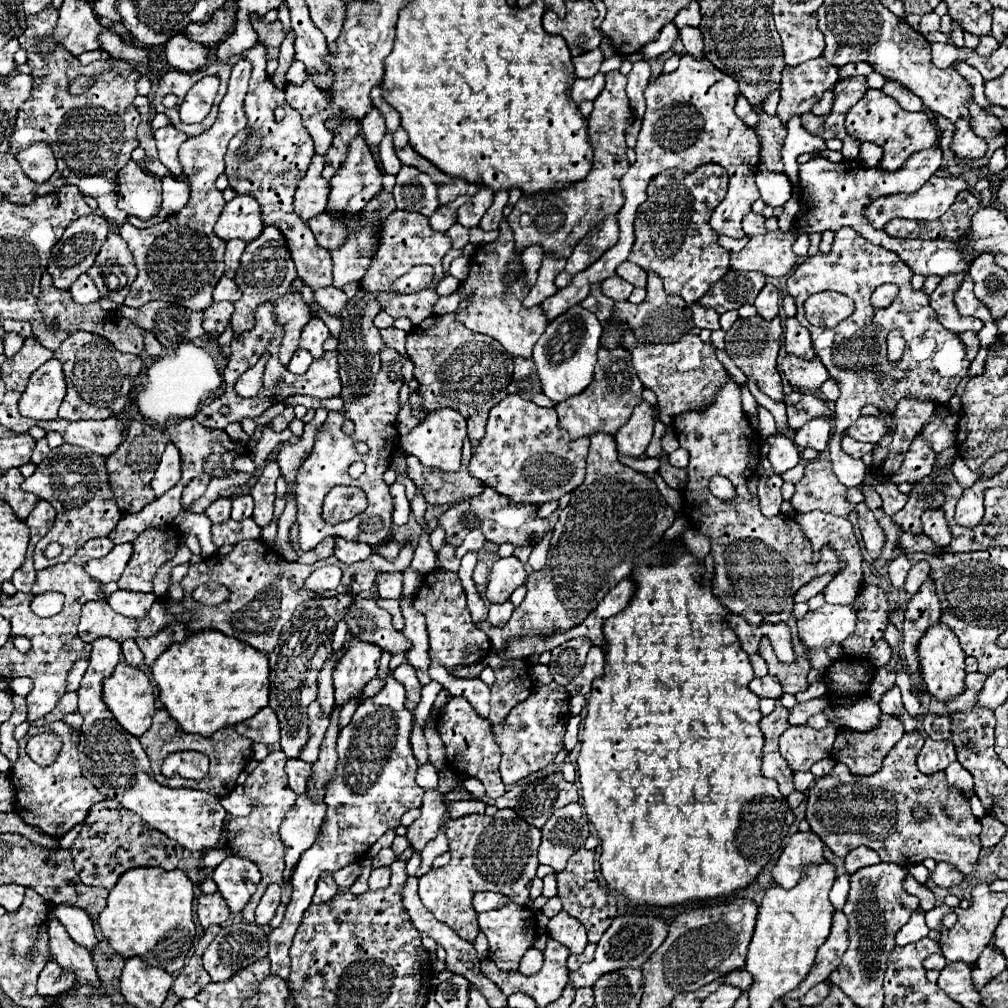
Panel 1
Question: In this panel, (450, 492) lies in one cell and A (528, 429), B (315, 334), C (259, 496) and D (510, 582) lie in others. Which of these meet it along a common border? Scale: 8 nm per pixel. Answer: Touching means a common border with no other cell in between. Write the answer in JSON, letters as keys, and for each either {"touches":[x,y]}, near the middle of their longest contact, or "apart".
{"A":{"touches":[476,478]},"B":"apart","C":"apart","D":"apart"}

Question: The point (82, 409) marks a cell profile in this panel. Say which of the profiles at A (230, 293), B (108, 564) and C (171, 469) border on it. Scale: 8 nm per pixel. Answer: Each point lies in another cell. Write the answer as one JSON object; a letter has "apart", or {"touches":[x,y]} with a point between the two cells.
{"A":"apart","B":"apart","C":"apart"}

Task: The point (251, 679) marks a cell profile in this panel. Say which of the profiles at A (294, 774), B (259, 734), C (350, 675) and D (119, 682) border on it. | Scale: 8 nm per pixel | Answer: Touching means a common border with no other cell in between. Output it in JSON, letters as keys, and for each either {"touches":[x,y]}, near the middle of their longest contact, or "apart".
{"A":"apart","B":{"touches":[250,716]},"C":"apart","D":{"touches":[155,688]}}

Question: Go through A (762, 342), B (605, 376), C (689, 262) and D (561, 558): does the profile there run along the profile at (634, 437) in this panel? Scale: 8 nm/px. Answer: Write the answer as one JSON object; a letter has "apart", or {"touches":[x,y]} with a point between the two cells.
{"A":"apart","B":{"touches":[628,418]},"C":"apart","D":{"touches":[615,445]}}

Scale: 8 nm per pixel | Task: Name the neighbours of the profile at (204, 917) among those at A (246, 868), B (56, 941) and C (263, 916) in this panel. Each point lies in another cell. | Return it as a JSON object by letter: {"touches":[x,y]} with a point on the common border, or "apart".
{"A":{"touches":[225,901]},"B":"apart","C":"apart"}

